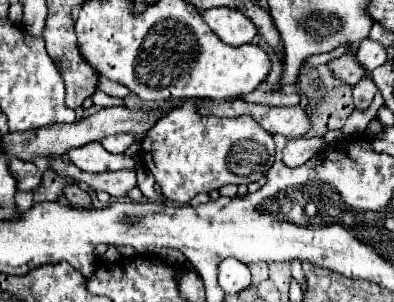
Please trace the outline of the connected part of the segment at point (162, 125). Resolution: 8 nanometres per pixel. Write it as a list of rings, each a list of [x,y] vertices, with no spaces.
[[[169,112],[141,142],[141,164],[155,176],[165,200],[177,204],[187,204],[195,194],[225,184],[251,184],[267,174],[273,160],[273,138],[251,116],[201,118],[195,112]]]

